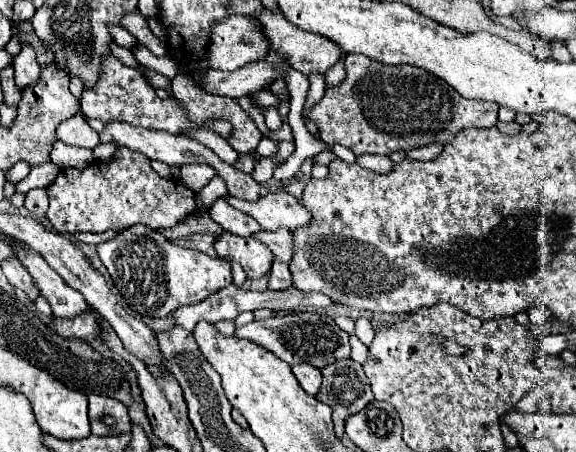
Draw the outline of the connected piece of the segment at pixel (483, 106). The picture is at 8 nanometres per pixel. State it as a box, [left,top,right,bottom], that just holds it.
[309,54,499,154]

